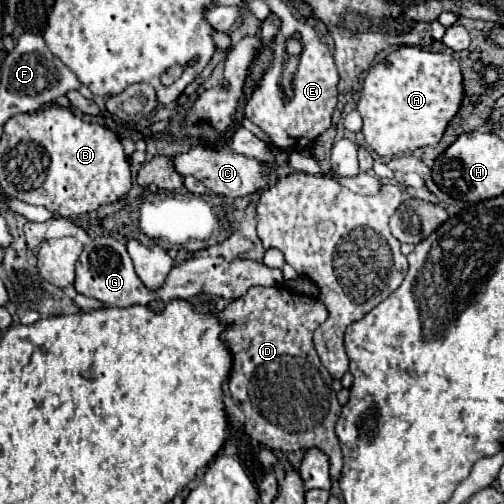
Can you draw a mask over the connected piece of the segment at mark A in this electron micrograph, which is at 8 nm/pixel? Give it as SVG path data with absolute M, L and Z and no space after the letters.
M399 47L397 51L389 53L385 61L375 63L363 81L363 91L357 103L357 111L363 117L363 137L367 145L379 157L393 157L405 151L415 151L425 145L437 145L449 125L449 121L461 109L465 97L463 89L463 73L459 61L453 59L449 53L427 51L421 47Z

